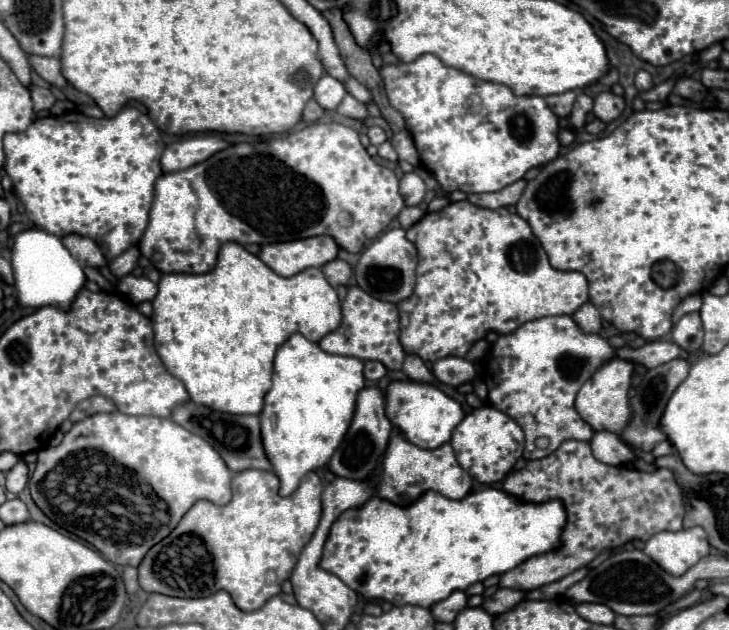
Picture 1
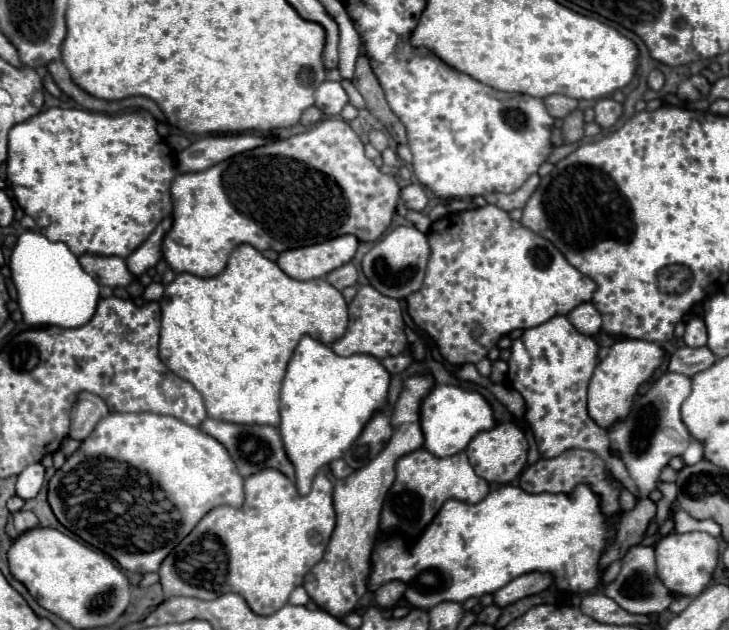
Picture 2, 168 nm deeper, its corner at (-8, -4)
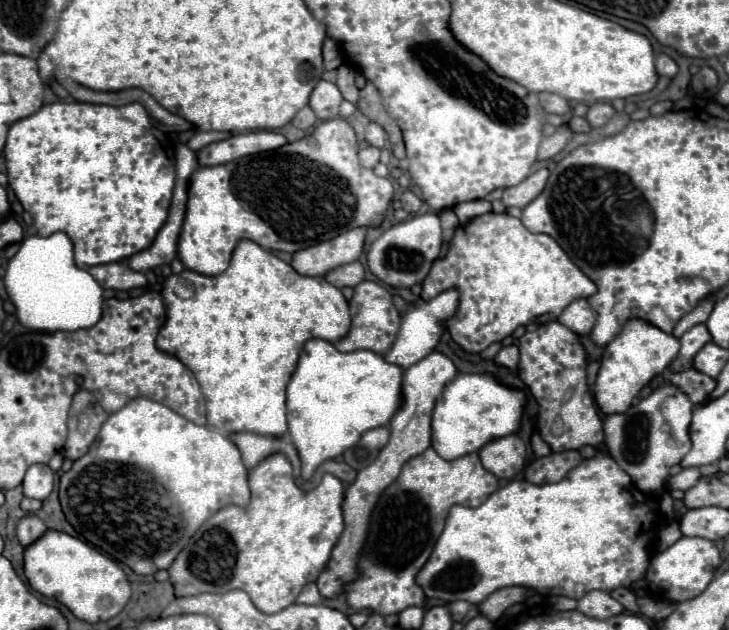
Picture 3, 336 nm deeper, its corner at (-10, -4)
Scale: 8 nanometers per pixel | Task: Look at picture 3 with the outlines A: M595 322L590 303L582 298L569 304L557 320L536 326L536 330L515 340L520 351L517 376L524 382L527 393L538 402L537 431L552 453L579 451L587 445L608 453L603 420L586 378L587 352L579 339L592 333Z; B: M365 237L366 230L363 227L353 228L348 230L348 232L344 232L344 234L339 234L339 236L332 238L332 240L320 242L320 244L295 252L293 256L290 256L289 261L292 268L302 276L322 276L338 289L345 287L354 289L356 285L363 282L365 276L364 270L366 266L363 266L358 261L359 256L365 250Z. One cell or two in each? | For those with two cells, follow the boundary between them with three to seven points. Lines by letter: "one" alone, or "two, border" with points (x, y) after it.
A: two, border (557, 319), (568, 327), (579, 336)
B: two, border (357, 261), (354, 260), (350, 263), (334, 267), (323, 277)

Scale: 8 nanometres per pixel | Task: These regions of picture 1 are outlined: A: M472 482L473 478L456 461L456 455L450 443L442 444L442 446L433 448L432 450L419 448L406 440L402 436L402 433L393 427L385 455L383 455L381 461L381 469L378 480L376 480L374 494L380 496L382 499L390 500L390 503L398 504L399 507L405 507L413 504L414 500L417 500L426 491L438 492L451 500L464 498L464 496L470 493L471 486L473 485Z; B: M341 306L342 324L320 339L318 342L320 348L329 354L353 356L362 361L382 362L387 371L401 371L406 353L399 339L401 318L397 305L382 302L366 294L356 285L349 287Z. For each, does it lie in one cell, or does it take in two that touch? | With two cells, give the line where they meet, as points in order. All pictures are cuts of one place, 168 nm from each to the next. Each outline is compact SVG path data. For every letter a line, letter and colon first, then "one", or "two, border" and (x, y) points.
A: one
B: one

